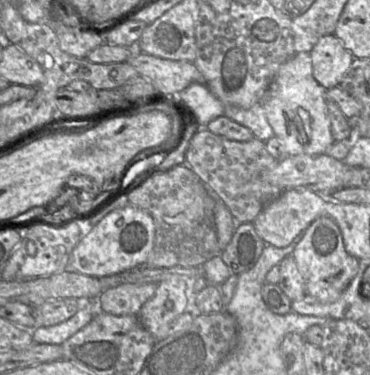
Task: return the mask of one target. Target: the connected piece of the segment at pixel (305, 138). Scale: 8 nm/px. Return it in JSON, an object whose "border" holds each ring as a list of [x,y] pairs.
{"border":[[[298,52],[283,63],[273,78],[262,102],[275,136],[282,142],[287,156],[320,155],[335,142],[327,113],[325,89],[314,79],[310,53]]]}

